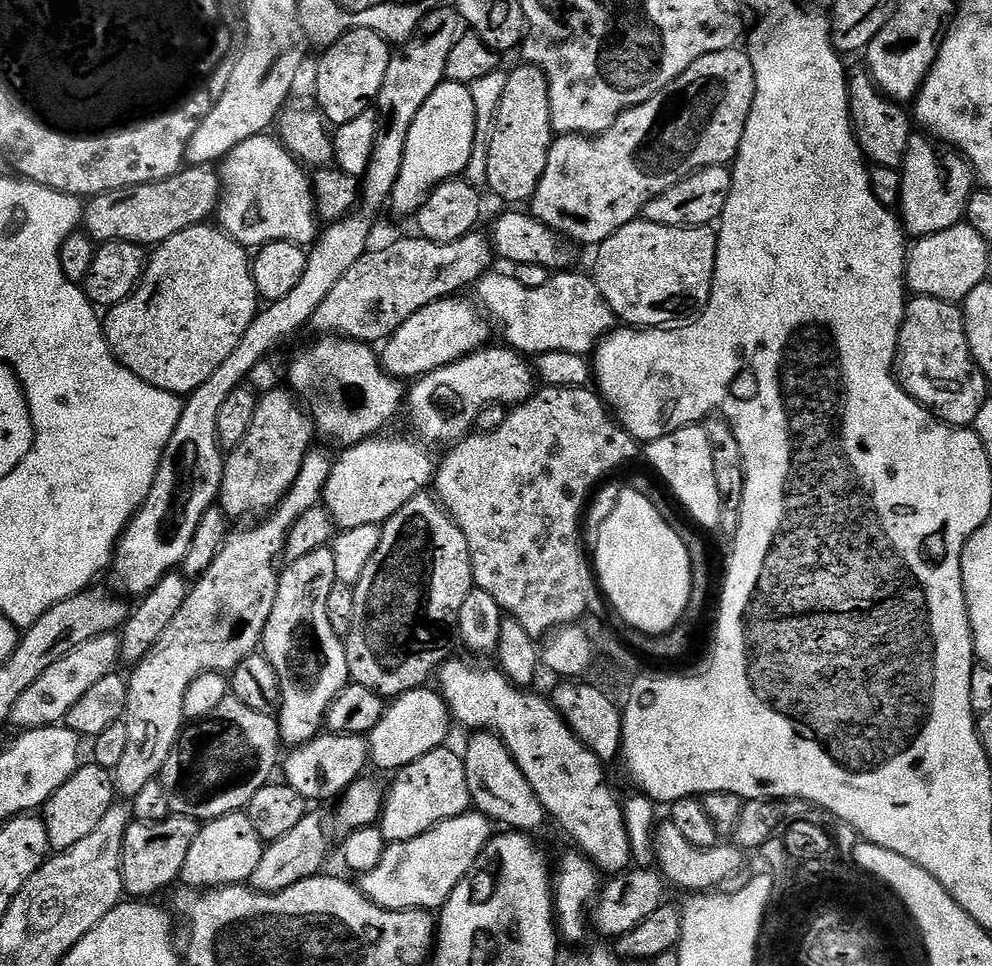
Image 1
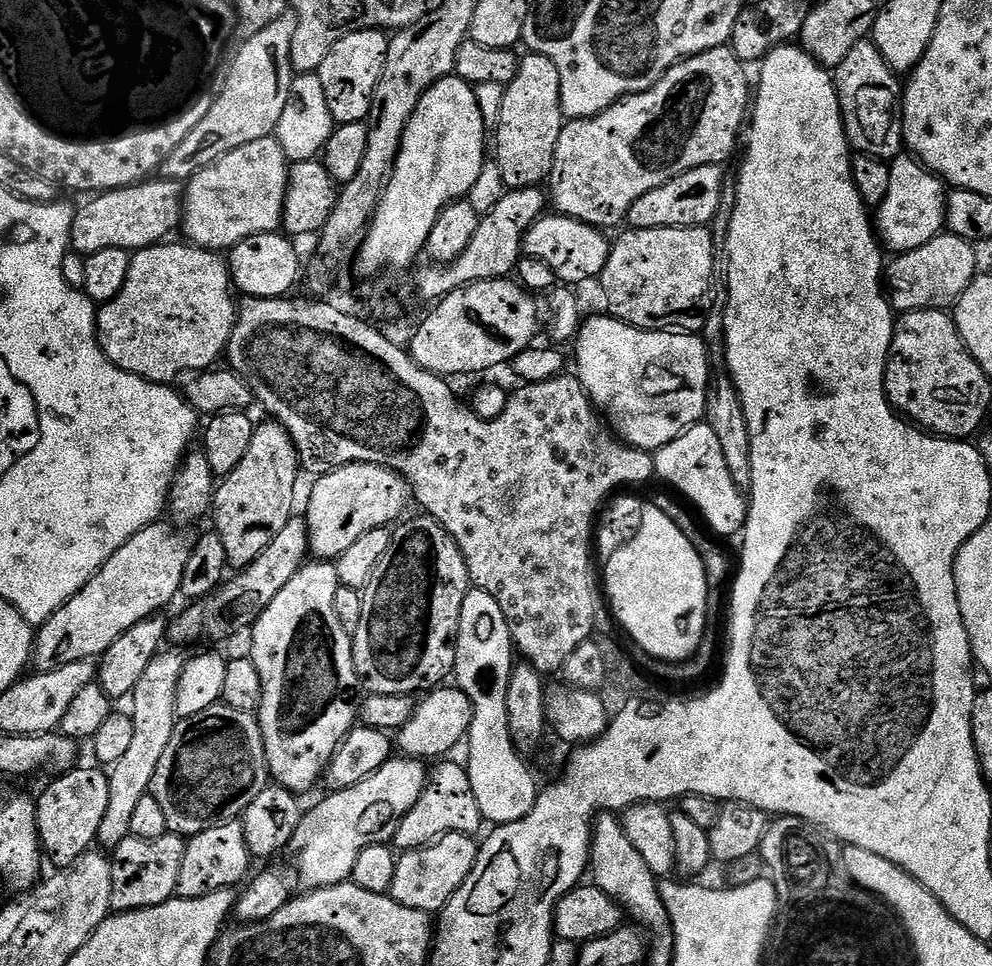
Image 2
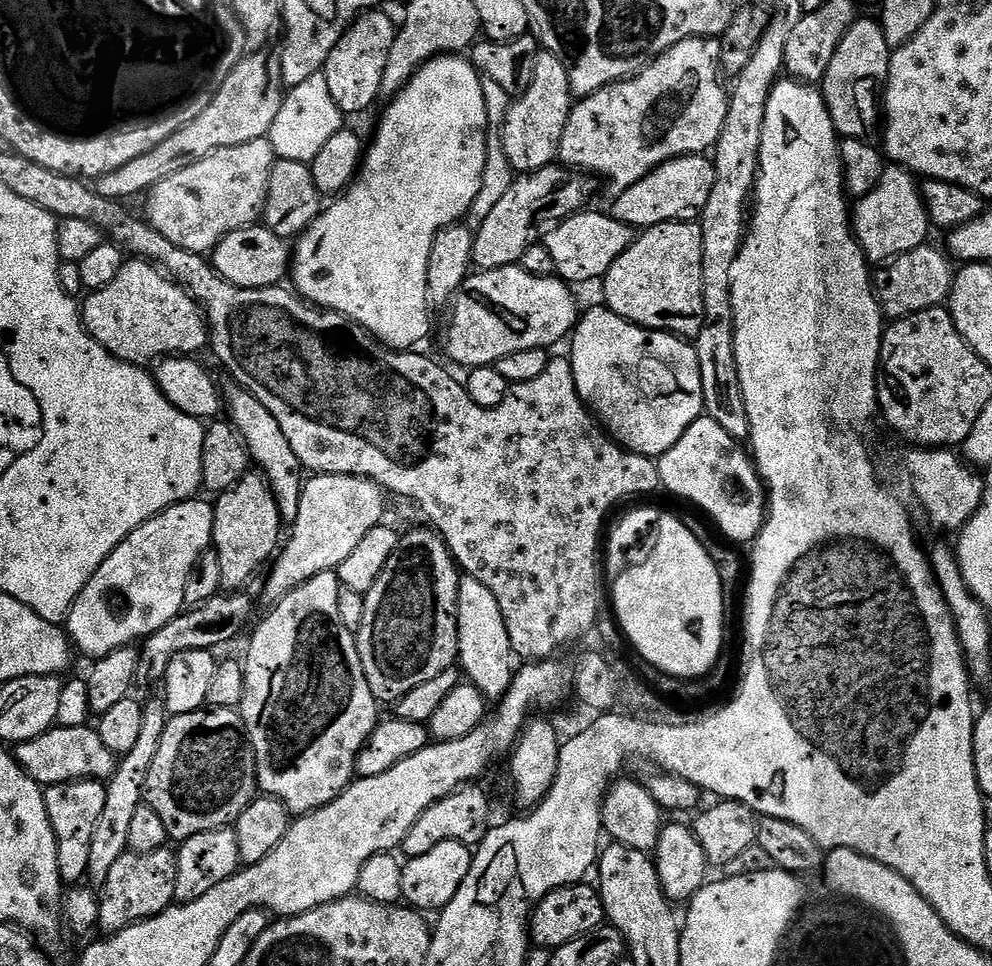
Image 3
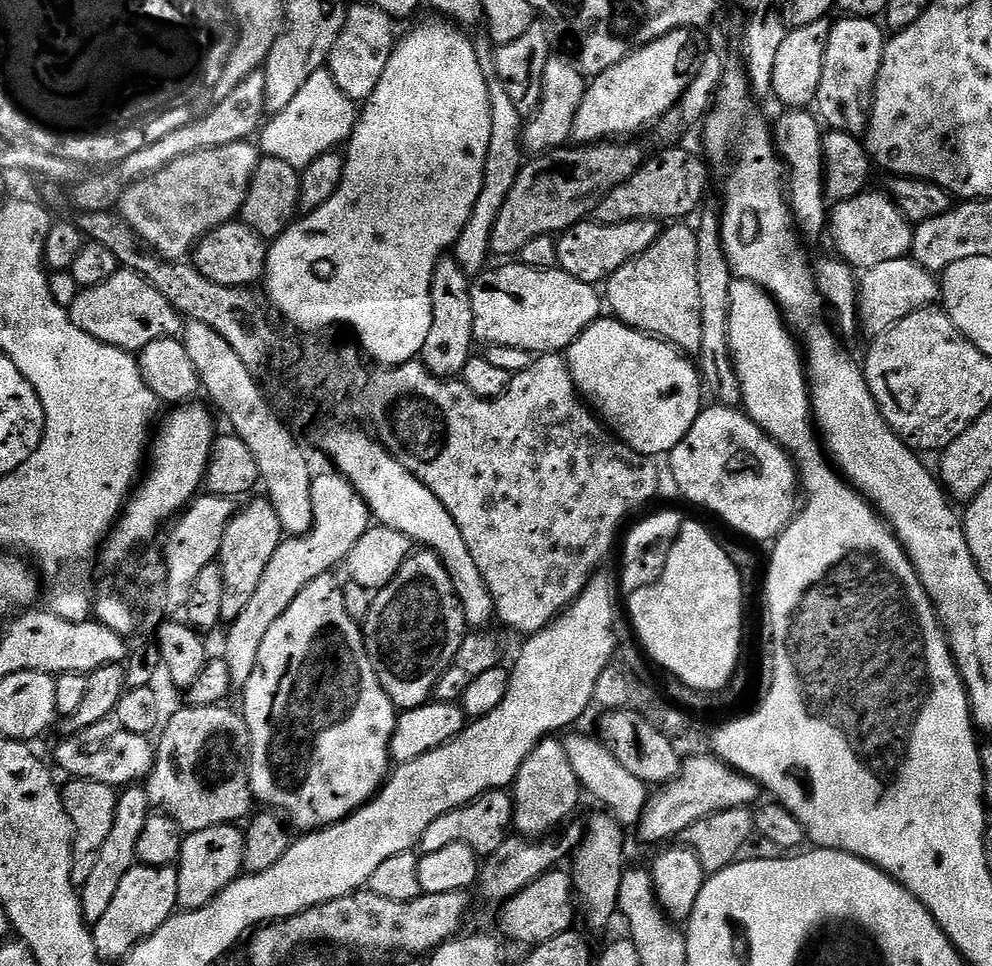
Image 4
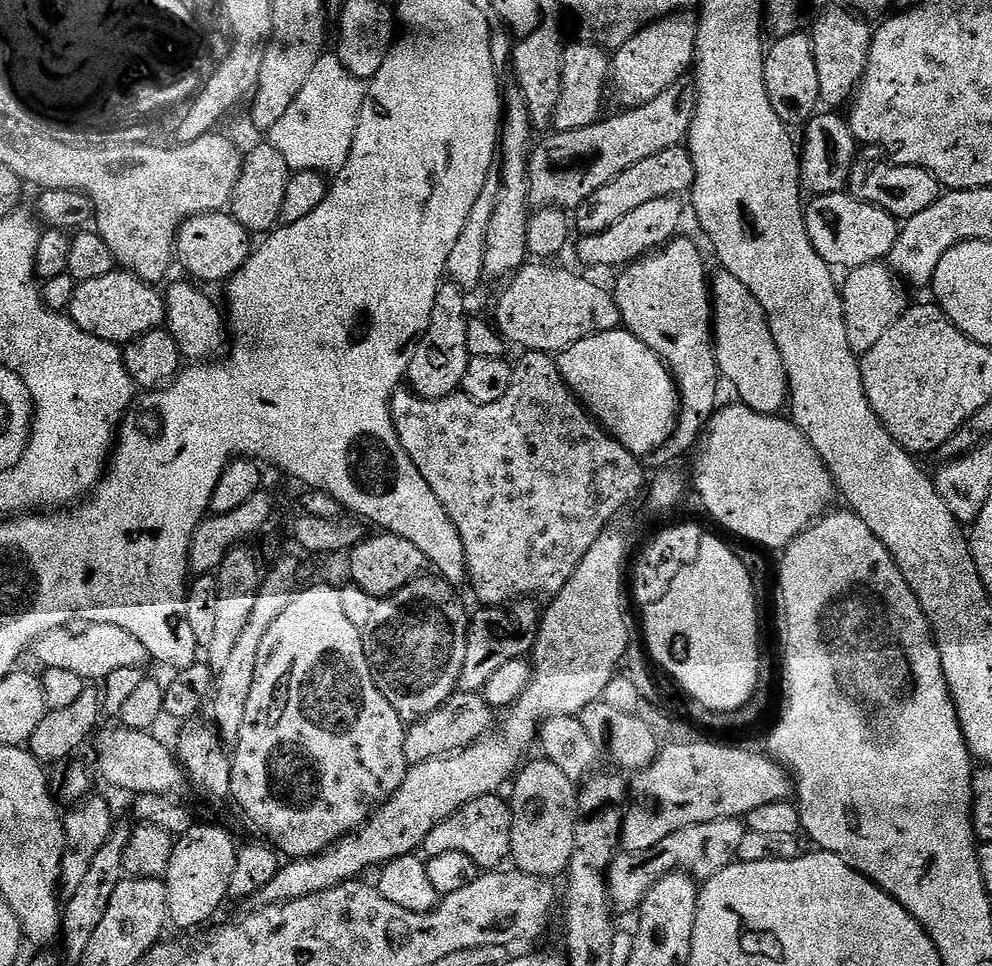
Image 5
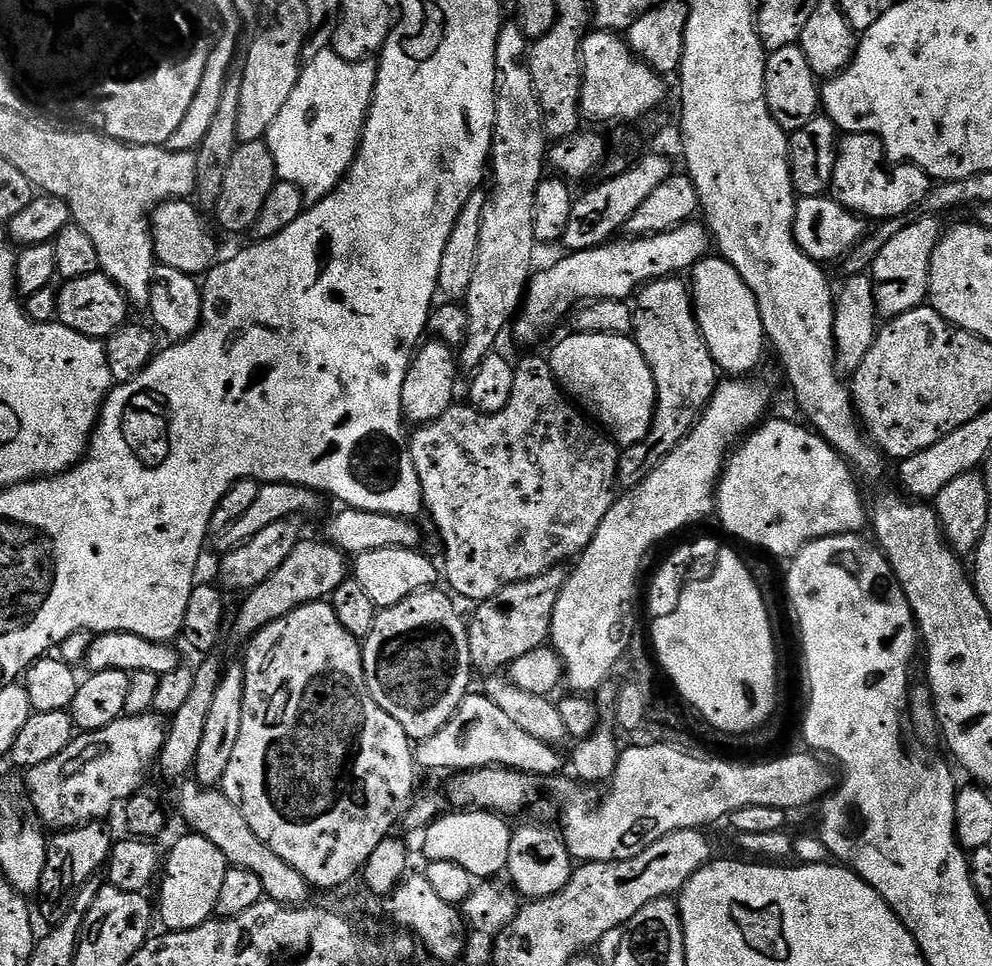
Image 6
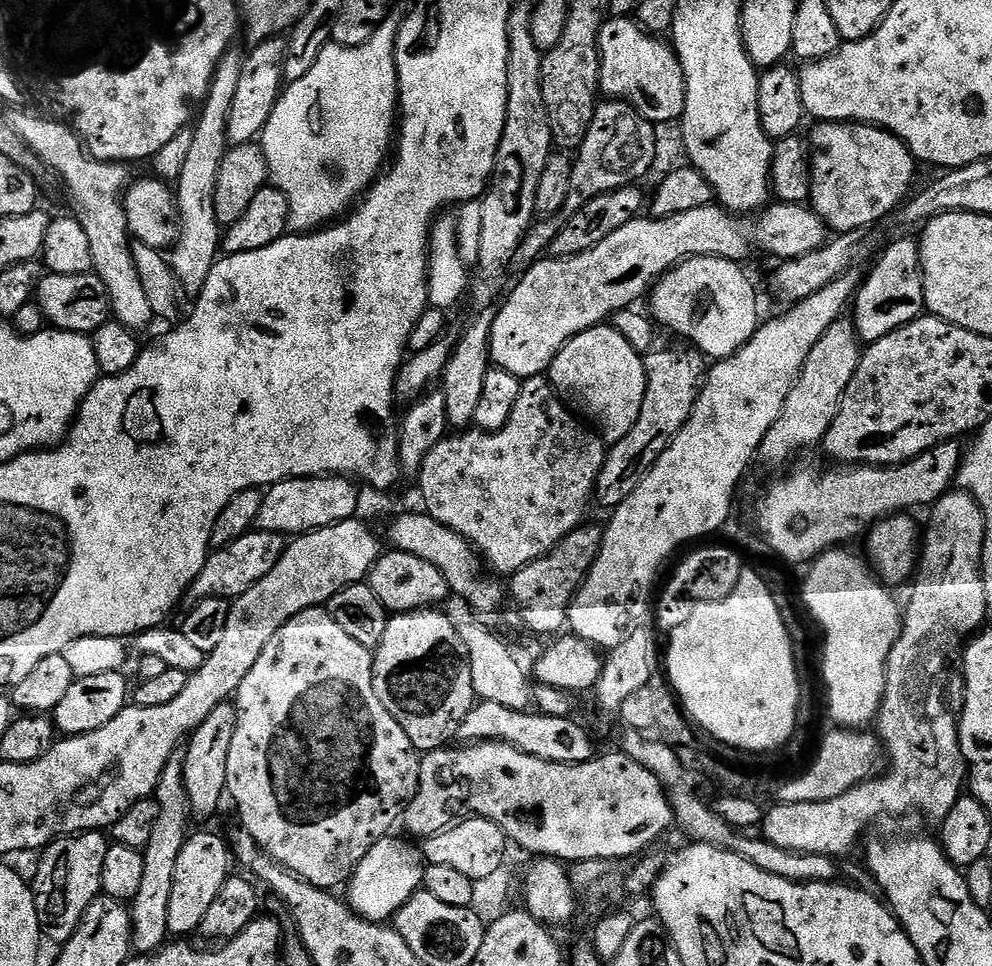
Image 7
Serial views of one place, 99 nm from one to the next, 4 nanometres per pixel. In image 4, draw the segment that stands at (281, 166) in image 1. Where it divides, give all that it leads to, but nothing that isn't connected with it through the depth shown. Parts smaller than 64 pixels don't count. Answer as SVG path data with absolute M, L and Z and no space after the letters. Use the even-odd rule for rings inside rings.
M248 140L186 154L145 180L130 185L118 205L119 215L124 217L141 241L157 256L173 262L183 261L187 257L184 255L187 252L189 255L207 232L212 232L223 224L233 223L243 213L248 188L252 185L252 175L256 173L261 159L259 147Z

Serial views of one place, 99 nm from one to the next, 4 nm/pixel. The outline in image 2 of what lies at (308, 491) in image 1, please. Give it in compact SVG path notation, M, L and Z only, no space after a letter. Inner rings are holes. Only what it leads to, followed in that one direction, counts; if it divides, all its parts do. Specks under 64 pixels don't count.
M161 651L160 655L154 658L154 662L150 662L150 666L146 666L146 674L142 674L142 678L138 681L138 686L132 691L130 697L130 703L132 703L130 715L134 722L134 738L130 747L126 749L126 755L118 758L118 762L111 765L108 772L110 803L106 806L106 818L102 818L102 826L98 837L99 847L104 850L115 850L130 835L130 821L132 815L134 815L134 809L136 809L141 798L149 795L154 770L158 770L158 762L162 759L162 754L166 751L166 746L176 729L178 719L176 715L176 691L178 690L178 678L182 674L186 660L185 657L180 657L178 653L168 651Z

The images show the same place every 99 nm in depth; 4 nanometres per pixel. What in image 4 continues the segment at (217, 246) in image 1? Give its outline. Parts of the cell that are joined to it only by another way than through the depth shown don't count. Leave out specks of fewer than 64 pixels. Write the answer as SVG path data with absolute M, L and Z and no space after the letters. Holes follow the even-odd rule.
M117 270L106 282L98 282L98 286L81 288L70 315L74 326L98 342L133 354L139 354L150 342L173 339L182 332L182 316L175 306L162 298L145 276L127 270Z

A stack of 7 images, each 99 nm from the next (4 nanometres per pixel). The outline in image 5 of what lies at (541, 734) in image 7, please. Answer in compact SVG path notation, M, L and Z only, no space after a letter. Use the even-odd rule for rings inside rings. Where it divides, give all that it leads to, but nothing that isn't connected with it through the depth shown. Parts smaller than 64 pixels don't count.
M457 690L452 693L452 697L445 704L438 706L438 710L426 714L421 720L411 721L405 727L404 753L406 754L406 762L411 766L413 764L421 764L427 760L433 760L435 756L452 756L464 748L470 747L474 742L478 742L481 738L488 735L489 732L493 731L493 728L494 712L493 709L489 708L483 695L478 692L462 692Z

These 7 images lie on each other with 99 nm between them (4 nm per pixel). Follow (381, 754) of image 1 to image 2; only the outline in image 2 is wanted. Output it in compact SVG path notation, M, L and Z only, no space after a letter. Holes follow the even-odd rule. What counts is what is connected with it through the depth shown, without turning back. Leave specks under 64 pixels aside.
M437 686L423 697L424 701L417 703L412 709L412 717L398 730L398 748L405 757L415 758L421 762L432 762L444 758L456 743L463 741L468 735L468 727L472 721L472 703L461 688L455 686Z

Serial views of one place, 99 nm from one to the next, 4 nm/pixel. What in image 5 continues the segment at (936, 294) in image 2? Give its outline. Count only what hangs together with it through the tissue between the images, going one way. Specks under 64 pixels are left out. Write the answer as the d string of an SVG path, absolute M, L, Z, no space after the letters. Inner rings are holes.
M884 262L858 266L845 276L848 277L842 280L840 297L846 318L846 338L850 338L850 346L857 357L862 357L881 340L882 334L886 334L886 330L890 330L890 326L894 326L894 322L898 322L898 318L908 311L909 289L902 283L901 277Z

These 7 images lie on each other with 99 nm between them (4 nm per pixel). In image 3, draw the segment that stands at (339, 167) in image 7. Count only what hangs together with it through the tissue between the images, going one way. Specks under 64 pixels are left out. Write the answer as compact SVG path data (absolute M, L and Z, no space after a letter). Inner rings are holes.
M317 74L287 91L278 110L278 118L274 118L274 126L270 126L266 139L279 159L311 165L318 150L322 150L322 146L326 146L326 142L330 142L330 138L334 138L341 127L342 113L338 106L334 106L334 98L330 98L330 86L326 86L323 74Z

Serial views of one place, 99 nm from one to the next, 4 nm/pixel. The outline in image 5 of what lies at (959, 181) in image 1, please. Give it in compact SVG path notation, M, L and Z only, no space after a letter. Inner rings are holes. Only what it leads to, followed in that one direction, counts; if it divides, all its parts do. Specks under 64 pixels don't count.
M847 191L812 196L804 210L804 221L814 250L836 270L851 270L887 261L901 230L897 217L878 206L862 202Z

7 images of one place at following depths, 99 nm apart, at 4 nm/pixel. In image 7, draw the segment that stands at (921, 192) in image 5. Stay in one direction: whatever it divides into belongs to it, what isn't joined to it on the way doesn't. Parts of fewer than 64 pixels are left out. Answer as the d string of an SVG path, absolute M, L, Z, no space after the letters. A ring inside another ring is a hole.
M820 122L815 127L810 135L810 207L833 233L872 228L883 216L892 211L893 215L908 199L918 161L894 133L851 122Z

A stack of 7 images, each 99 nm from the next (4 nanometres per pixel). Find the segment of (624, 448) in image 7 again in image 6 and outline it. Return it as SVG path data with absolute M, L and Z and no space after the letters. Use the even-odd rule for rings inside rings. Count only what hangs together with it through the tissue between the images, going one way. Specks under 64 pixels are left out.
M680 278L654 280L644 285L634 300L634 339L654 374L656 419L642 442L620 453L618 484L624 490L637 488L688 437L722 379L696 321L689 285L682 281Z

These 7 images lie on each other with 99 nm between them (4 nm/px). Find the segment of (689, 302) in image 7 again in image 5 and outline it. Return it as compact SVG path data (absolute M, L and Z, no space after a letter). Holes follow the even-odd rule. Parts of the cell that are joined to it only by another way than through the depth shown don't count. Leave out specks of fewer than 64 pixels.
M723 270L717 273L710 280L710 299L714 347L721 377L732 383L733 390L740 395L737 396L739 403L750 410L767 416L783 413L790 400L788 375L782 366L782 354L778 354L766 314L754 294L750 294L734 274Z

